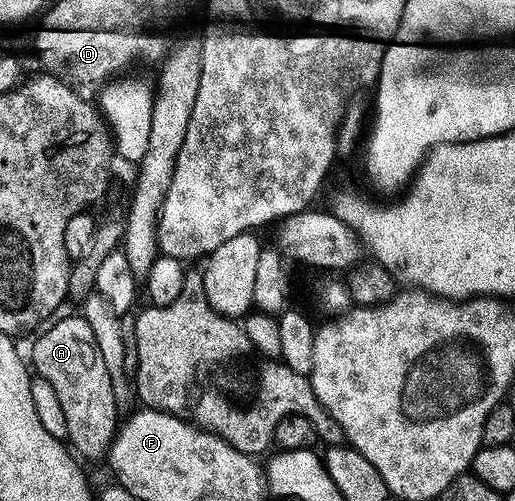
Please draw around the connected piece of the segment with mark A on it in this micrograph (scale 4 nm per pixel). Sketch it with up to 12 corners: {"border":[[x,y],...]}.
{"border":[[81,314],[51,322],[29,362],[56,389],[66,439],[105,460],[120,426],[104,357]]}

